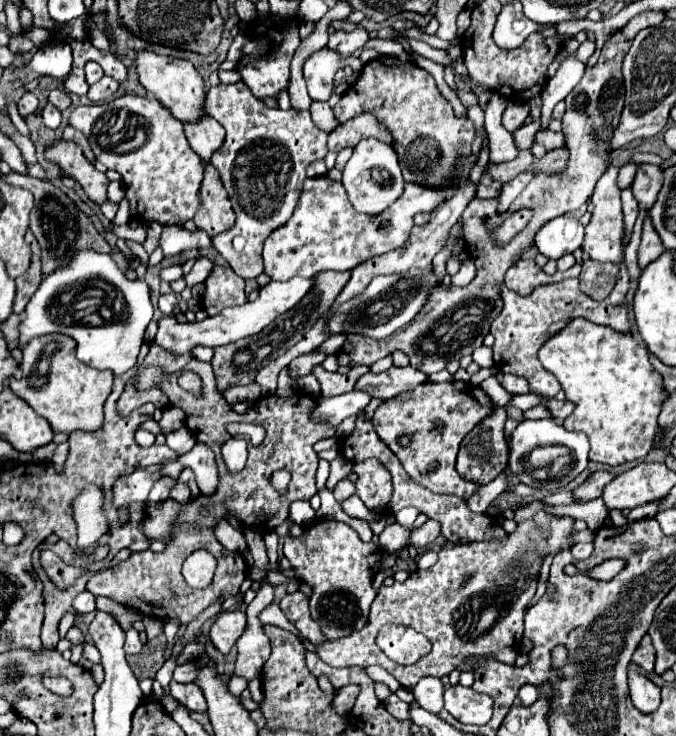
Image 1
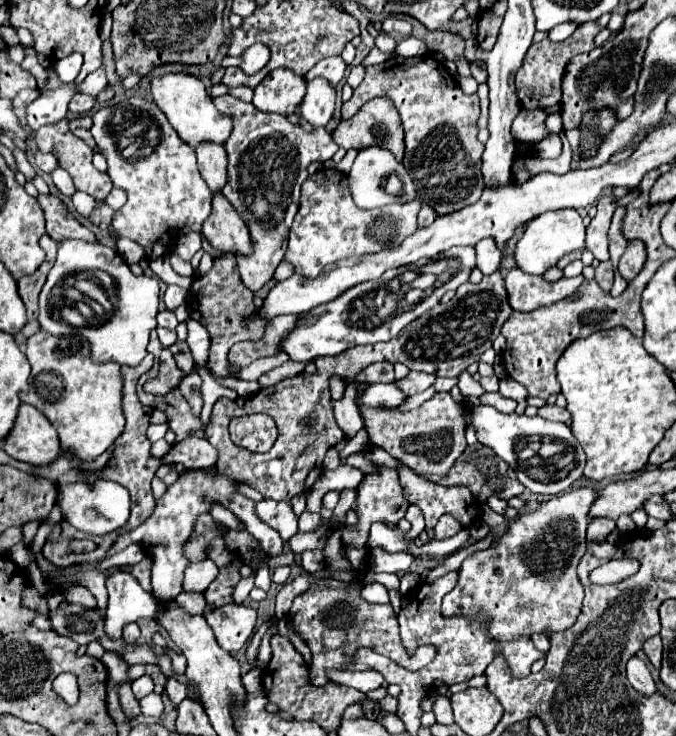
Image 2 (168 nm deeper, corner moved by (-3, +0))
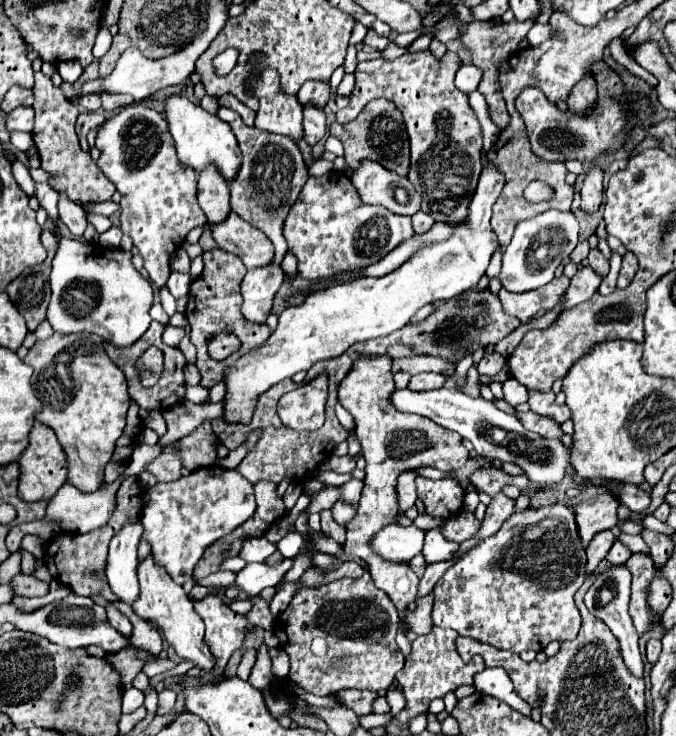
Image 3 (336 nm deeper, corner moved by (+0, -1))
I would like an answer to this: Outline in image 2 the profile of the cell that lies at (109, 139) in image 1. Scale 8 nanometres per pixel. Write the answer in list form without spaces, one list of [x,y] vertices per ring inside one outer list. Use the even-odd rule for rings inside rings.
[[[131,96],[119,104],[105,106],[93,114],[91,134],[99,146],[99,152],[105,152],[107,174],[115,188],[127,192],[127,202],[113,214],[113,228],[119,236],[127,236],[143,246],[147,260],[157,256],[165,256],[173,252],[173,244],[177,238],[187,232],[201,232],[201,224],[211,214],[211,194],[205,182],[201,182],[201,174],[195,162],[195,150],[191,146],[183,146],[181,138],[165,118],[165,114],[157,108],[155,102],[149,102],[139,96]]]

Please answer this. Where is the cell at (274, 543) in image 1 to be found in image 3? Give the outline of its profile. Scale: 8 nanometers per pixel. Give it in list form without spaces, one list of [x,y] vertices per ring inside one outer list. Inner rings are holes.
[[[210,465],[196,469],[178,481],[156,483],[154,487],[146,489],[142,539],[150,543],[154,561],[160,567],[166,567],[166,573],[174,579],[174,583],[184,585],[192,579],[192,569],[202,557],[204,549],[248,521],[254,511],[256,501],[252,483],[234,469]]]

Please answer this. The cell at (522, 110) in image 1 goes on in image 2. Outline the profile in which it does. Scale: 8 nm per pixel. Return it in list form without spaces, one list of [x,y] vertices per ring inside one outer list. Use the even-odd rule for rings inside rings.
[[[523,108],[517,118],[513,120],[511,134],[517,142],[529,142],[529,144],[539,144],[549,136],[549,130],[545,128],[545,110],[527,110]]]

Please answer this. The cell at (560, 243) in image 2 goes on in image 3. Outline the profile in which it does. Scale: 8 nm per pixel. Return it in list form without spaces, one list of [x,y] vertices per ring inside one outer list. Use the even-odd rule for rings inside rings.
[[[548,209],[532,219],[520,221],[514,237],[508,247],[504,247],[500,283],[504,289],[522,293],[530,289],[538,289],[554,279],[556,267],[568,259],[572,249],[578,245],[578,219],[572,211],[556,211]]]

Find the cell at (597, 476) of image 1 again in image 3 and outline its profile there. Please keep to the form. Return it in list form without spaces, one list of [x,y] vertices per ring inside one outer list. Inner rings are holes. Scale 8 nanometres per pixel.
[[[558,501],[538,509],[514,513],[504,521],[498,533],[480,541],[472,551],[458,559],[434,585],[432,621],[438,627],[450,627],[462,637],[490,643],[498,649],[522,653],[526,649],[542,651],[550,641],[570,641],[578,635],[580,613],[574,605],[574,593],[584,583],[586,551],[578,539],[574,511]]]

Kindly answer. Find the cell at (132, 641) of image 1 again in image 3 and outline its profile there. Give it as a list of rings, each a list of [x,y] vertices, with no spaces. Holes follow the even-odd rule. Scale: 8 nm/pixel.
[[[108,605],[106,611],[108,611],[108,621],[110,621],[110,625],[112,625],[116,631],[120,631],[124,637],[130,637],[130,635],[132,635],[132,623],[130,623],[116,607],[112,607],[112,605]]]

